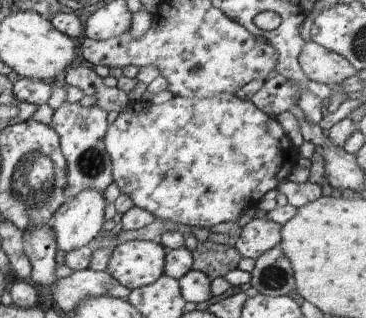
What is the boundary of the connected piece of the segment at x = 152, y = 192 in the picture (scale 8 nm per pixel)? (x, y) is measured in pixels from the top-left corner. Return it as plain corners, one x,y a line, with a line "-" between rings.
222,92
205,98
174,96
173,99
162,104
154,104
145,100
133,101
124,111
119,113
116,121
109,125
104,137
104,144
107,155
110,155
111,158
113,179
120,189
120,193
130,195
134,206
150,211
158,220
166,220
189,227
197,226
210,229
215,225
220,225
220,223
236,221
244,209
255,207
268,191
277,189
278,185
287,180
296,169
294,157
292,157
292,153
287,151
290,146
289,138
277,119
259,111
258,107
255,107
254,103
250,101
242,101
237,95
228,95
228,93

